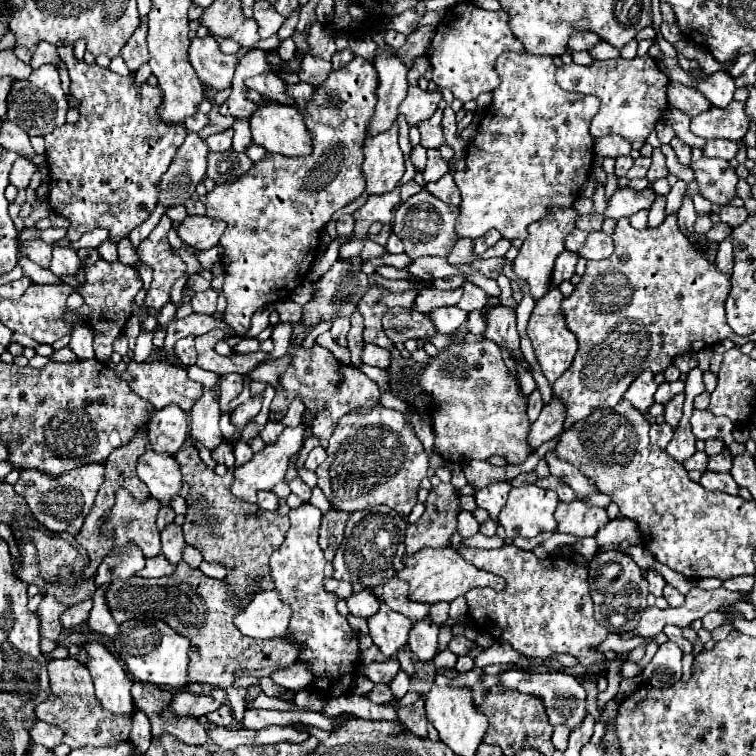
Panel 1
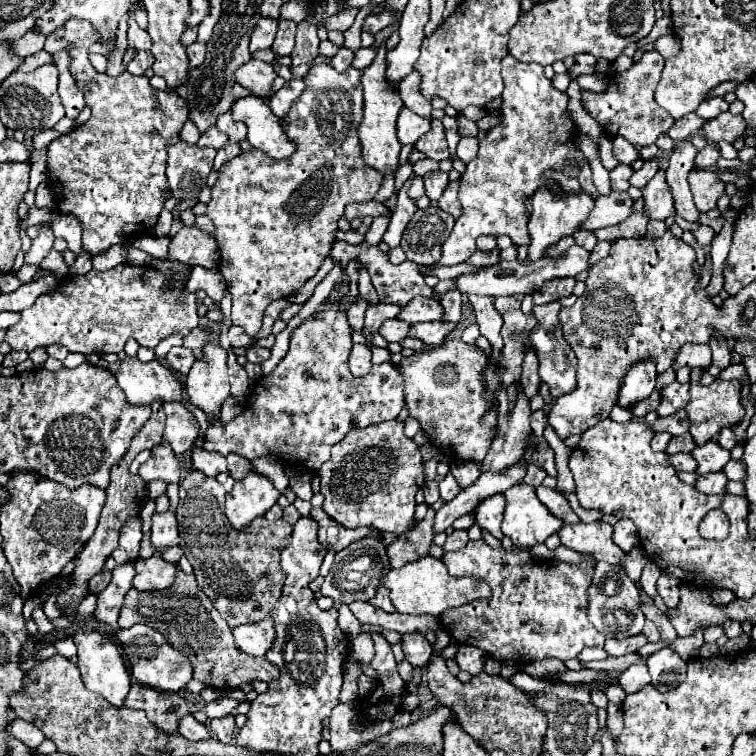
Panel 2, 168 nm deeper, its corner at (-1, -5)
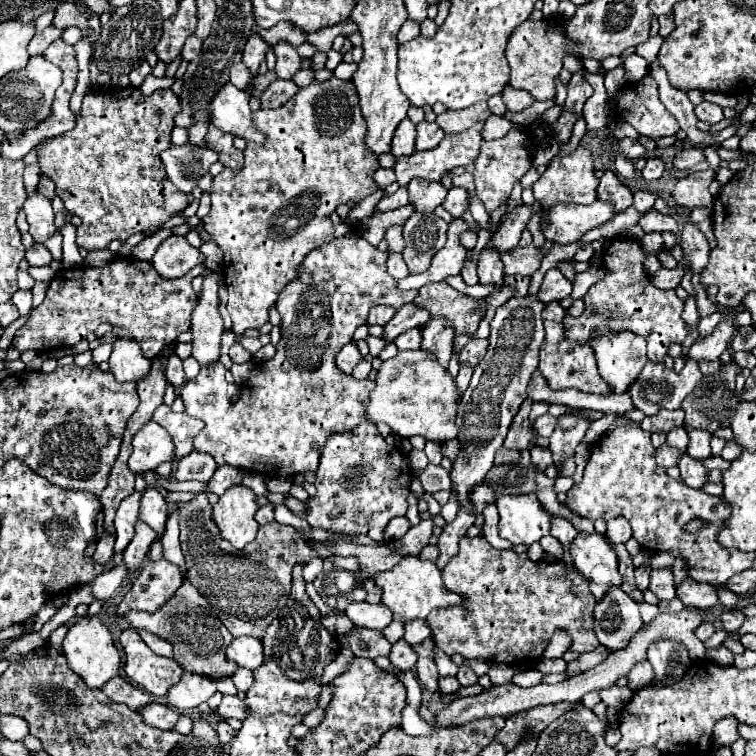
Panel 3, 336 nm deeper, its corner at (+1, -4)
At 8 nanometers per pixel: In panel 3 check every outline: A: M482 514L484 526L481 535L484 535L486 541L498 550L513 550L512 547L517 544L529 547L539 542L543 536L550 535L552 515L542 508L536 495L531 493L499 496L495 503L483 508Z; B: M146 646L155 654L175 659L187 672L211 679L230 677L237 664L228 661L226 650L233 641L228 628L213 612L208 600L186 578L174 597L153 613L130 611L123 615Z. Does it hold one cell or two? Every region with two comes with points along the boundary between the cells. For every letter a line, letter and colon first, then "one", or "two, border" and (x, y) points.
A: two, border (495, 503), (498, 513), (498, 534), (514, 544)
B: two, border (132, 628), (134, 626), (144, 628), (167, 641), (172, 646), (175, 658)

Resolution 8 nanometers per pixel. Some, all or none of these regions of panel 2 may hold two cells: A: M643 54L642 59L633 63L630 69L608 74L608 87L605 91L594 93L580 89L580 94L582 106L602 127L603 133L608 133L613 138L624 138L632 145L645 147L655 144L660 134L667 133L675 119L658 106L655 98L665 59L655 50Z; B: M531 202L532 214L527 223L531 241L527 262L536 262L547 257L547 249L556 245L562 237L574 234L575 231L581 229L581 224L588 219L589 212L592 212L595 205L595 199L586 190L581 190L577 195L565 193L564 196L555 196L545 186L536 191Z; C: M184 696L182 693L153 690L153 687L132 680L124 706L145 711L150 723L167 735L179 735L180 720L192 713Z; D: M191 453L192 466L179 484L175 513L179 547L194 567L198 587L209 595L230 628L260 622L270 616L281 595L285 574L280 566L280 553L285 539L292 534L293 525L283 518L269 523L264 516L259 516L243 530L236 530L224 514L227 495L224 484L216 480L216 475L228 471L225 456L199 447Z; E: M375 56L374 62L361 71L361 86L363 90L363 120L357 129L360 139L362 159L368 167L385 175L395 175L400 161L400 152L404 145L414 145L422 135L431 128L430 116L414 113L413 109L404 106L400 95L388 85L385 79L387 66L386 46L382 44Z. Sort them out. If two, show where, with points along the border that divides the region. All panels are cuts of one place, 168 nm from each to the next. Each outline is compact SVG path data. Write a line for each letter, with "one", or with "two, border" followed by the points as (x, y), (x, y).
A: one
B: one
C: one
D: two, border (192, 466), (203, 474), (215, 478)
E: two, border (404, 107), (397, 114), (396, 120), (396, 135), (403, 145)

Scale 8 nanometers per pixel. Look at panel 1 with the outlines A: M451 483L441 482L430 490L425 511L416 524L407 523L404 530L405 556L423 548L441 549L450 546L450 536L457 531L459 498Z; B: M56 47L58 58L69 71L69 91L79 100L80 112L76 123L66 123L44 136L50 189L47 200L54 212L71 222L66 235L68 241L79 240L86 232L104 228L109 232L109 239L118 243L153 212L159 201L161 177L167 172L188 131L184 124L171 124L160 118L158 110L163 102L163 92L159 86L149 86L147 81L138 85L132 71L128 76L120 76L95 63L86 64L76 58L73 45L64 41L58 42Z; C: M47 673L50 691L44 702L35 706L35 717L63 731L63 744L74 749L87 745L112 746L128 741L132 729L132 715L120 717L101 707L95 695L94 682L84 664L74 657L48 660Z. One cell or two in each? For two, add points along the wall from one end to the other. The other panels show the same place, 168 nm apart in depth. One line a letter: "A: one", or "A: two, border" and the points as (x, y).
A: one
B: one
C: one

